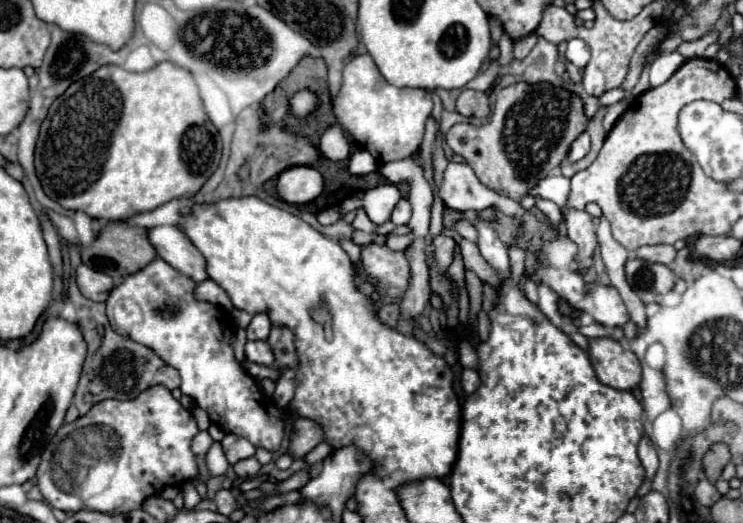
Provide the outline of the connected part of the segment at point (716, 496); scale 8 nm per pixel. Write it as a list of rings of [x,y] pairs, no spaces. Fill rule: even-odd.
[[[700,480],[700,482],[698,482],[698,486],[696,486],[696,500],[698,500],[700,504],[712,506],[712,504],[716,504],[720,498],[722,498],[722,496],[720,496],[720,492],[716,490],[714,484],[710,484],[708,480]]]

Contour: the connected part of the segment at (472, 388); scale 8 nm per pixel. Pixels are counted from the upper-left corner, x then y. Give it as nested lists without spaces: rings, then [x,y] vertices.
[[[464,368],[464,370],[462,370],[462,376],[460,376],[460,384],[462,384],[462,388],[464,388],[466,394],[476,392],[476,388],[480,386],[480,376],[478,376],[478,372],[476,372],[474,368]]]

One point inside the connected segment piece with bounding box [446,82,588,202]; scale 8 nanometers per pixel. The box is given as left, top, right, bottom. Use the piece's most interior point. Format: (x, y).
(532, 127)

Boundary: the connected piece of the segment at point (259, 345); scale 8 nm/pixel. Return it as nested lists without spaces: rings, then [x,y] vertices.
[[[256,340],[256,342],[246,342],[246,358],[250,362],[256,362],[256,364],[264,364],[264,366],[270,366],[274,356],[272,356],[272,350],[268,346],[268,342],[262,342],[262,340]]]

